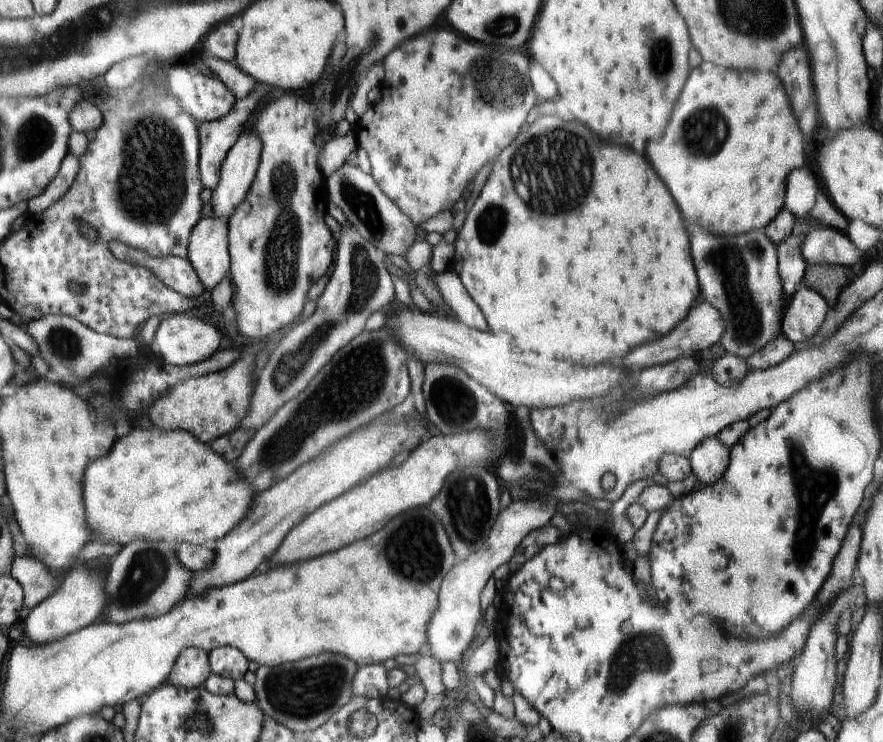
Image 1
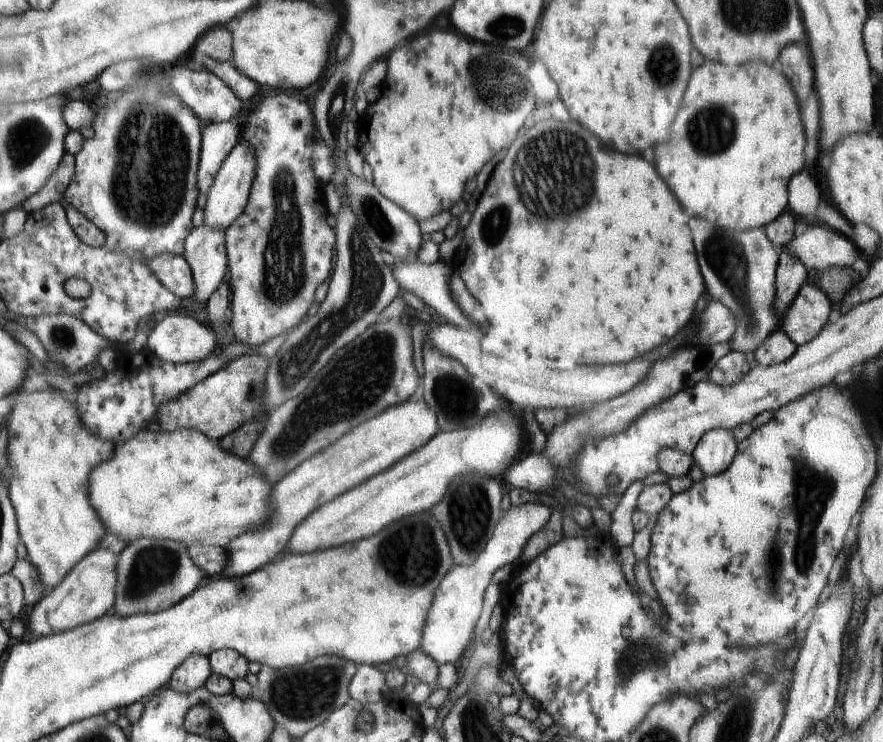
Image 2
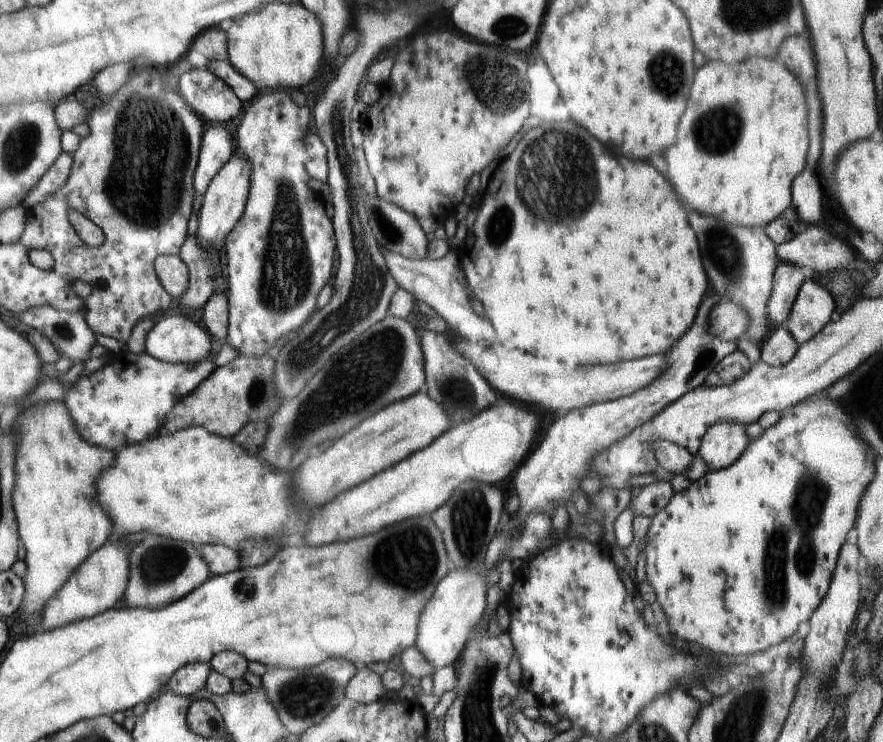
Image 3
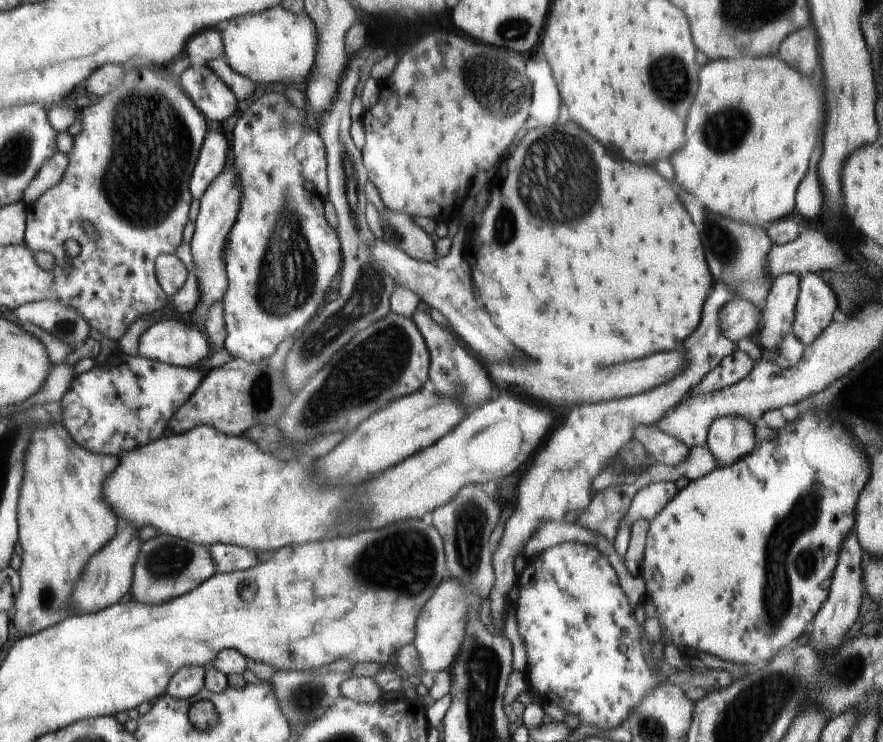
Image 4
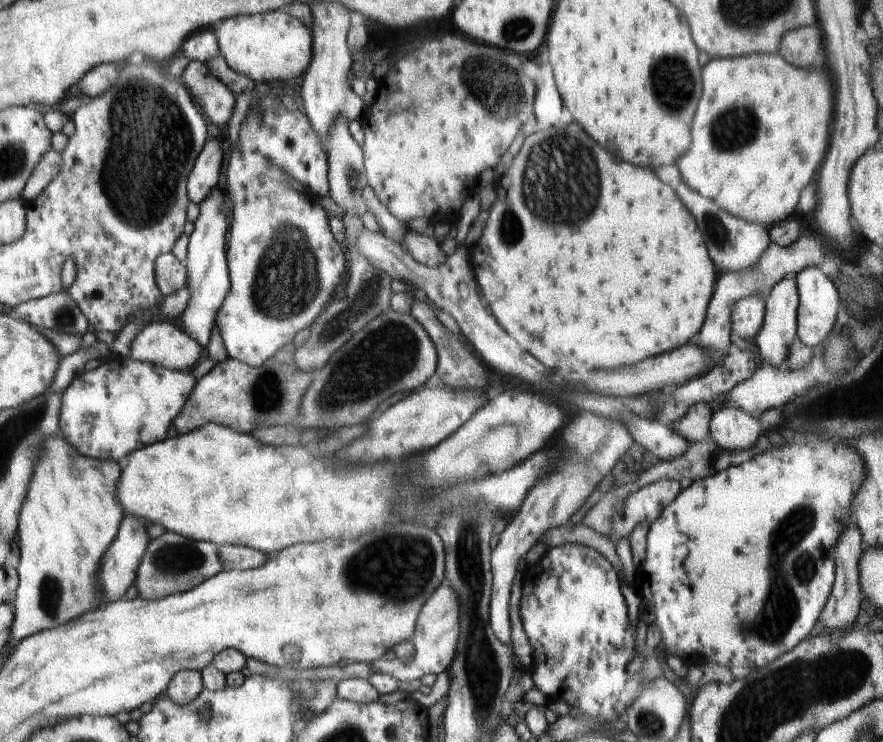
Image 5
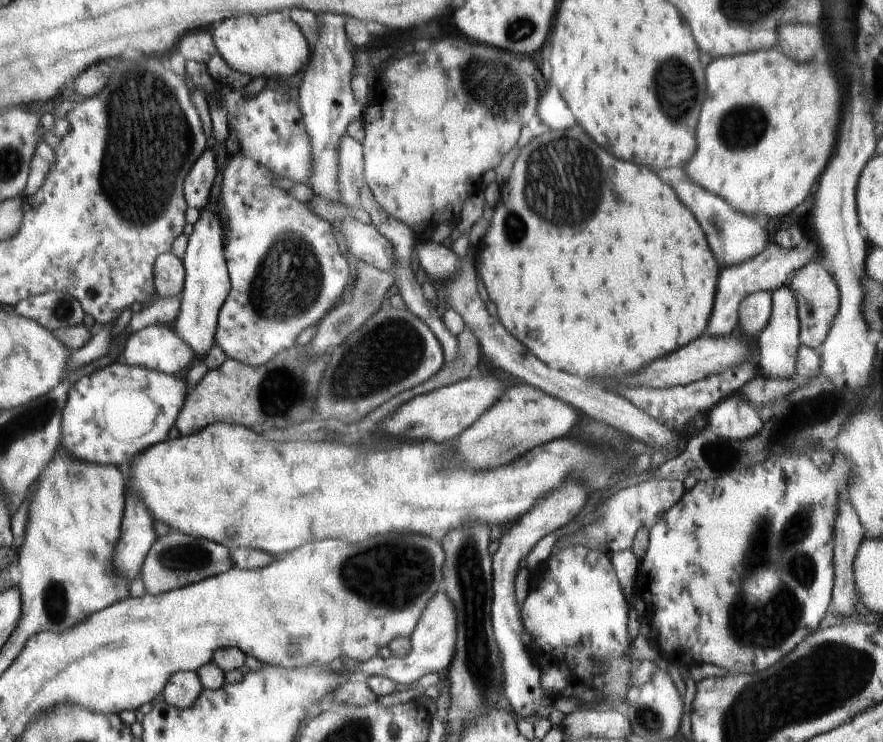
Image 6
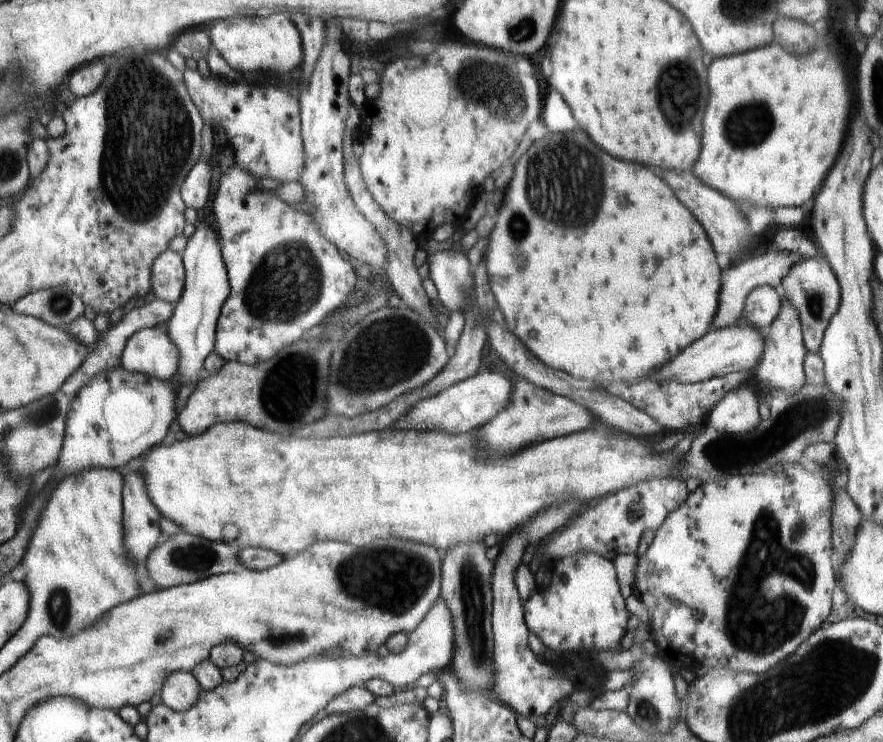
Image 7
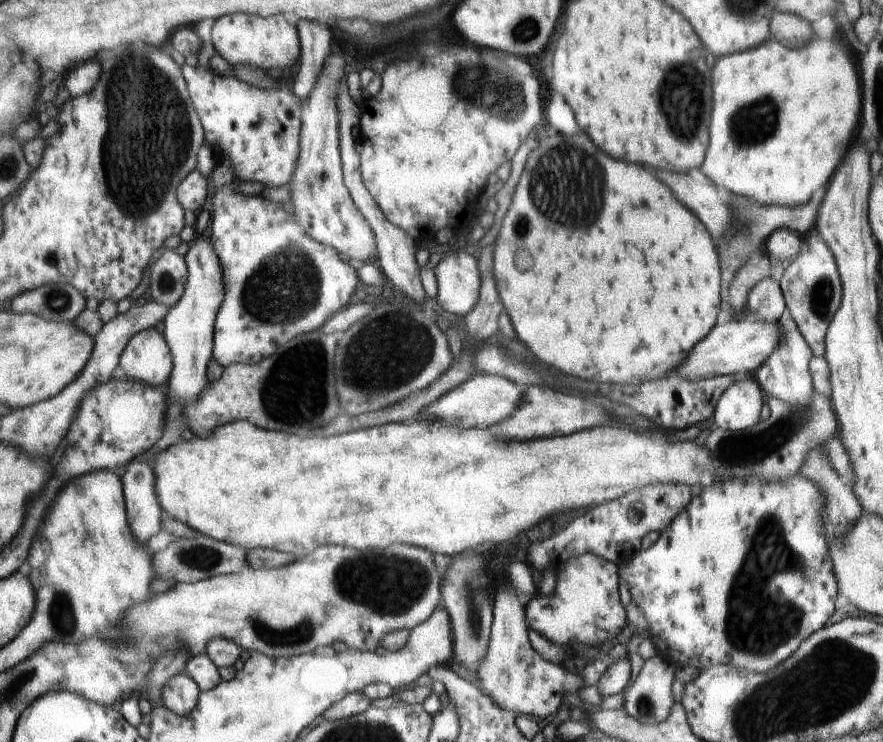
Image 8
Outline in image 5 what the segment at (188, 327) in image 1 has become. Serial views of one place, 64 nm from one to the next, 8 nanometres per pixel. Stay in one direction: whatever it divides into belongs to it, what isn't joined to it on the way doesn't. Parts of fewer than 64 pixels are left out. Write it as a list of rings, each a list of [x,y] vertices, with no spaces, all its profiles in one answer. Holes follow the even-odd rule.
[[[168,322],[147,323],[136,335],[130,346],[129,355],[129,358],[134,361],[174,371],[187,371],[194,368],[205,356],[204,347],[200,347],[192,337],[187,336],[182,328]]]

